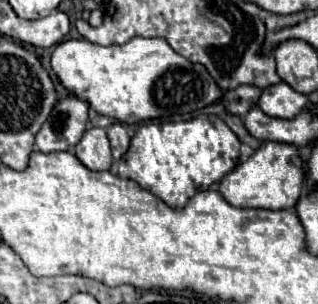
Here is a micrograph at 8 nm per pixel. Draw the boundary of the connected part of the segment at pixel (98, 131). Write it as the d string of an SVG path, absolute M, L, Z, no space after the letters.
M90 128L76 144L76 158L90 170L110 170L112 150L104 128Z

